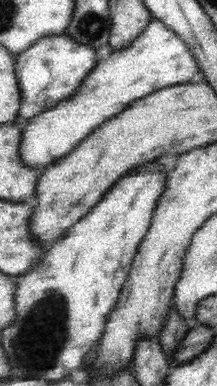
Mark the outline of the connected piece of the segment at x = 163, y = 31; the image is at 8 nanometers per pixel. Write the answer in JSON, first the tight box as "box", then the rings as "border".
{"box":[19,20,200,171],"border":[[[150,20],[133,43],[99,60],[71,98],[29,119],[19,142],[20,160],[29,170],[42,171],[67,156],[106,120],[127,110],[131,102],[199,77],[200,67],[180,36],[164,22]]]}

